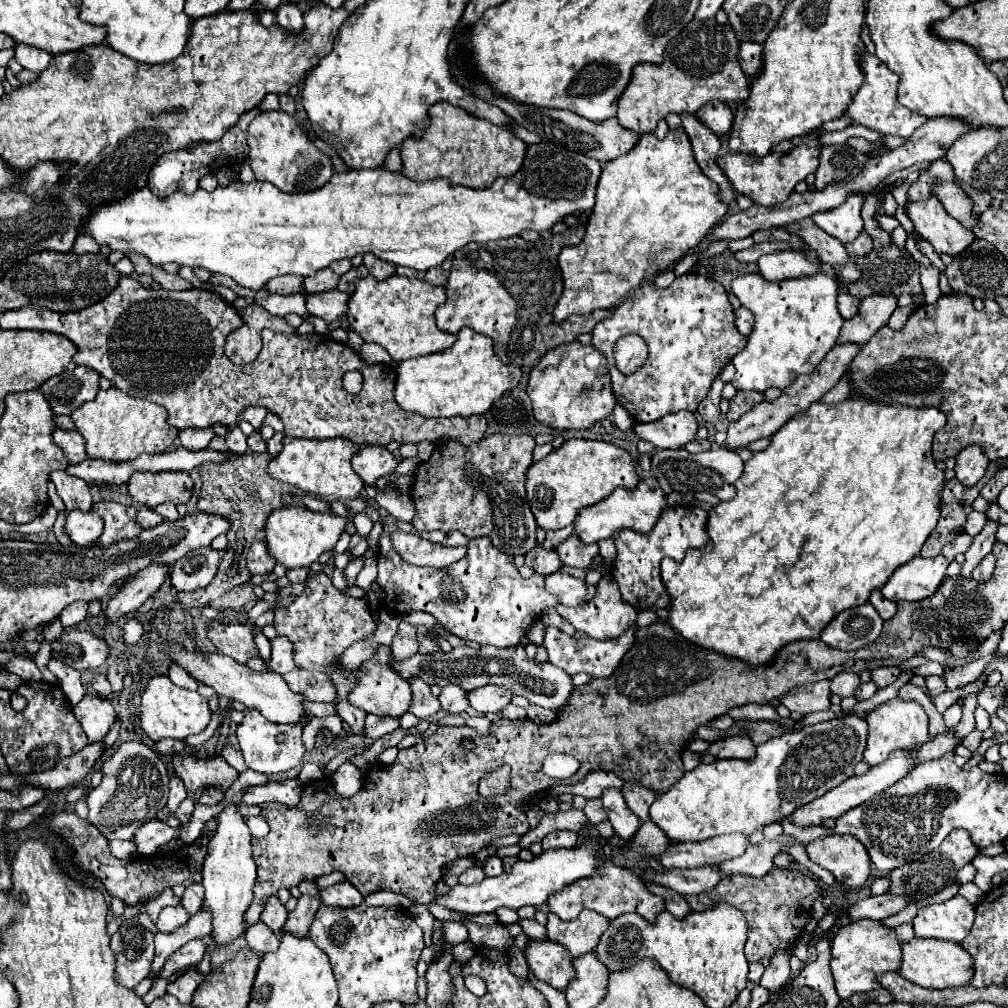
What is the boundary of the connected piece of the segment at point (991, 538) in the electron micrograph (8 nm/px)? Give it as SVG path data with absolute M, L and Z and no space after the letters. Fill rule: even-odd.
M987 522L985 528L981 530L981 534L975 536L971 548L965 552L965 564L961 566L961 578L971 578L973 568L977 568L977 564L991 552L993 542L995 542L995 530L997 530L997 522Z

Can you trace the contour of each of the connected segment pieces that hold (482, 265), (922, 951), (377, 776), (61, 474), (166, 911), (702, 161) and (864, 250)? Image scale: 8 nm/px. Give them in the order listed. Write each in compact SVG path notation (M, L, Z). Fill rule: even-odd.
M581 222L575 228L573 226L567 228L565 234L553 234L549 240L539 238L537 242L525 242L521 236L513 236L507 240L489 242L485 246L467 244L465 248L461 248L461 252L455 252L453 256L453 268L445 286L447 302L435 310L437 326L449 334L457 334L461 328L469 326L475 332L493 338L495 354L499 356L499 360L519 368L535 366L547 350L559 344L573 342L579 334L591 332L599 324L599 320L607 320L613 314L613 310L597 310L591 314L591 320L587 320L587 316L575 316L575 320L571 318L571 322L565 320L565 322L553 324L553 308L563 292L563 278L557 264L557 256L561 248L579 244L583 240L583 234L585 234L585 222Z
M913 938L905 944L901 944L903 956L901 956L901 968L899 974L923 988L957 988L963 984L969 984L973 978L973 960L965 948L957 942L949 940L937 940L937 938Z
M655 622L647 628L637 628L633 648L625 654L615 674L607 680L597 678L585 686L577 686L569 704L557 712L557 718L549 724L537 724L529 718L523 720L495 720L491 732L481 736L469 726L439 726L437 732L425 738L413 748L401 750L391 766L375 764L365 772L365 786L351 798L343 798L335 792L331 780L309 782L303 786L301 804L285 808L285 804L269 802L261 806L261 816L269 824L269 834L253 838L253 860L257 864L257 880L253 888L253 904L245 912L249 926L259 922L261 910L269 896L279 888L293 888L301 880L315 880L329 872L343 872L343 876L367 896L379 890L391 890L403 896L411 896L417 904L431 904L435 900L435 884L443 876L443 866L455 858L477 854L489 846L497 836L517 834L523 836L529 830L527 816L517 808L525 796L545 792L557 780L549 778L541 766L545 756L555 752L571 754L579 760L579 770L569 778L569 784L581 782L593 770L611 770L619 778L629 782L641 782L653 788L657 794L667 792L683 774L681 750L695 730L713 718L725 714L729 708L749 702L769 704L799 684L811 684L819 680L831 680L839 672L861 672L873 666L875 648L867 646L857 652L843 652L825 646L821 640L797 640L779 648L773 662L761 668L749 668L737 658L709 652L689 644L683 636L677 636L667 622ZM463 740L473 740L473 750L463 748ZM503 764L511 766L511 788L503 796L483 798L477 792L477 782L487 770L495 770ZM475 832L475 842L469 834Z
M57 470L51 474L51 482L55 484L59 498L63 500L65 510L91 510L91 494L89 484L85 480L69 476L65 470Z
M181 904L179 906L167 906L161 910L155 926L159 928L159 932L173 932L173 930L181 928L187 920L189 920L189 912Z
M695 114L689 116L681 116L681 124L693 144L693 152L697 158L697 164L701 166L701 170L705 172L707 178L711 178L713 182L719 184L719 192L721 192L721 200L723 202L731 202L735 198L735 192L729 184L729 180L725 178L725 174L721 172L721 168L717 166L717 152L721 148L721 142L717 138L717 134L713 130L709 130L705 124L701 124L701 120L697 120Z
M863 230L863 234L857 236L857 240L853 244L847 244L845 248L851 252L851 256L863 256L873 250L873 242L871 242L871 236L865 234L865 230Z

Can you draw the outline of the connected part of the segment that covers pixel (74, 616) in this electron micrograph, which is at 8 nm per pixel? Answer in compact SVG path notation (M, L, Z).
M73 602L69 604L69 608L65 608L59 616L59 620L63 622L65 628L69 626L75 626L75 624L81 624L87 616L87 602Z

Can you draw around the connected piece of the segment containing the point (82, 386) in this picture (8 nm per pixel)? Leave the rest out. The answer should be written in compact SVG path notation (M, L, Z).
M77 366L75 370L67 370L61 376L49 378L41 392L49 400L55 414L71 414L75 412L87 398L95 398L99 390L99 374L89 366Z

